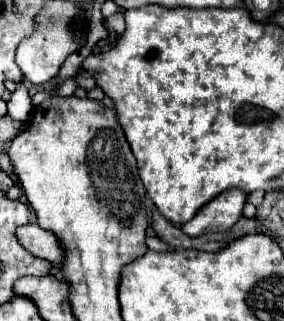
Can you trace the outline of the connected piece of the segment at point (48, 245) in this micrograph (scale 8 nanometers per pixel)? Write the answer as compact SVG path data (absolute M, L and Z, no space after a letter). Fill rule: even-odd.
M25 224L17 228L17 238L25 250L29 250L37 258L45 258L55 266L63 264L65 250L57 236L51 230L43 230L39 224Z

